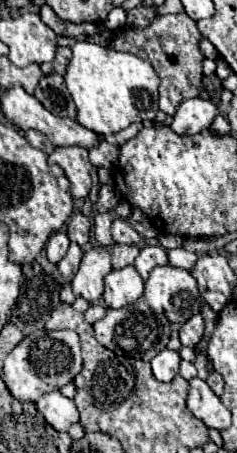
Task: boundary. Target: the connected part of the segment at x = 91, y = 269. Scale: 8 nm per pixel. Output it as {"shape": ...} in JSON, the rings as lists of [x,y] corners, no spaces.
{"shape":[[[101,246],[87,250],[71,282],[75,296],[83,296],[89,302],[97,302],[103,296],[103,278],[109,272],[111,272],[111,254]]]}

